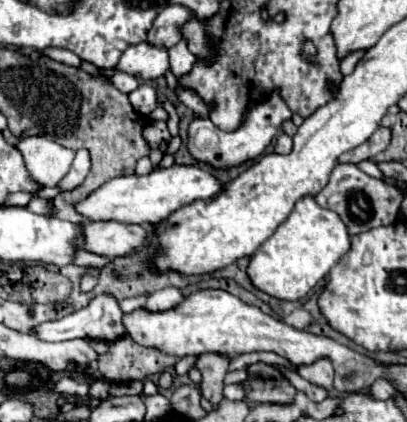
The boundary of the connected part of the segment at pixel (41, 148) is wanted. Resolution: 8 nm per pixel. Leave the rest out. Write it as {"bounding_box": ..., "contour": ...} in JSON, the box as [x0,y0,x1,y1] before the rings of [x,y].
{"bounding_box":[16,137,76,187],"contour":[[[26,137],[16,147],[24,157],[30,179],[42,187],[56,187],[70,171],[76,155],[46,137]]]}

